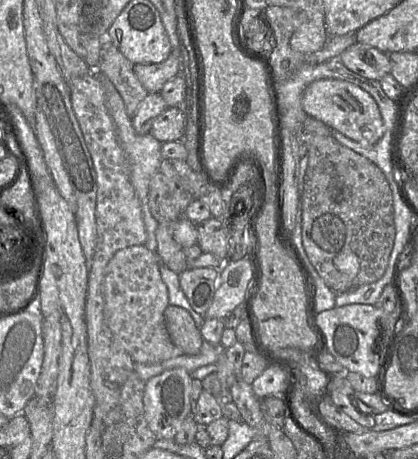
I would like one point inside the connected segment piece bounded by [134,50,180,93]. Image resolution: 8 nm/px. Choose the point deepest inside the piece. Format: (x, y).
(153, 77)

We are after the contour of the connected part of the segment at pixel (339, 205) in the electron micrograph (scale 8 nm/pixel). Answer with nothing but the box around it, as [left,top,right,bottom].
[300,116,396,294]

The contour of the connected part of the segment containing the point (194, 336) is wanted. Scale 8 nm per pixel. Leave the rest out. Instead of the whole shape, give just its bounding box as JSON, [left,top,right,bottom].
[164,304,204,354]

